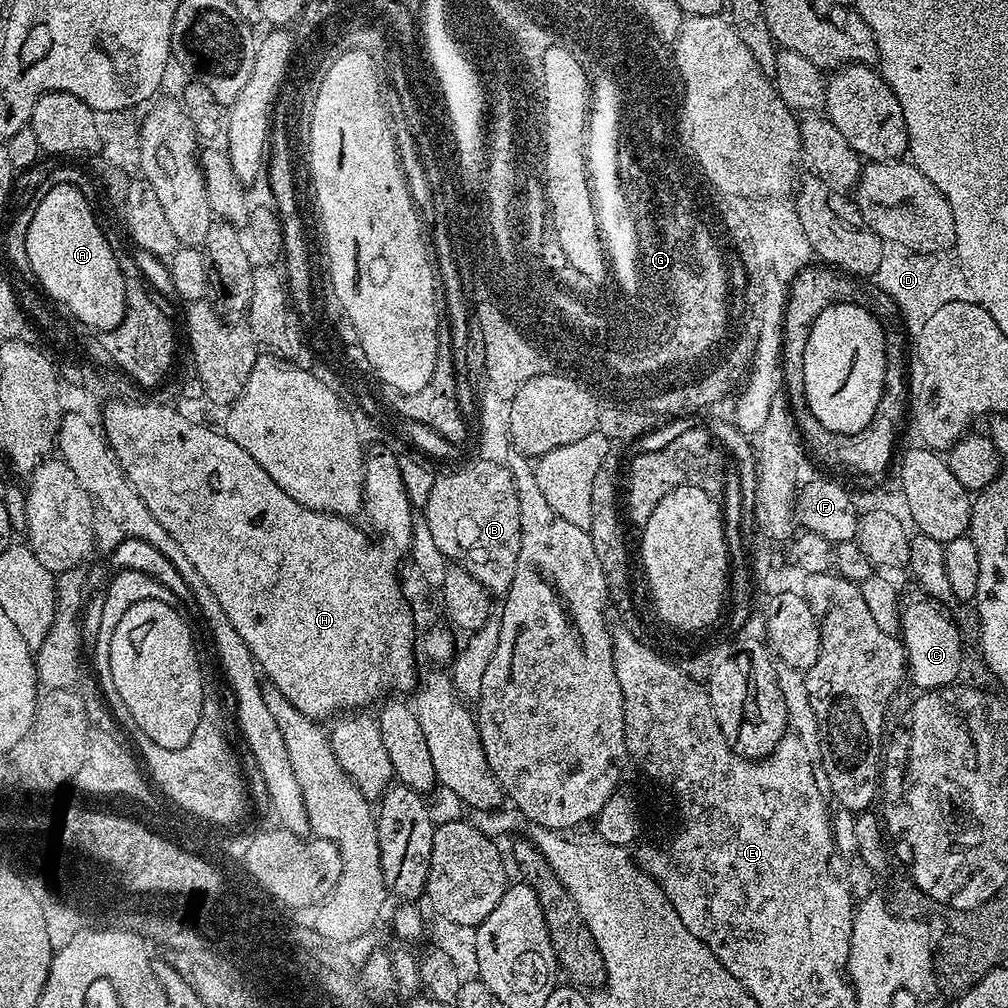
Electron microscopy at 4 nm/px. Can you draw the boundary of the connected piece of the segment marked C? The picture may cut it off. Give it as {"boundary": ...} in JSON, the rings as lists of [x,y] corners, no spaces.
{"boundary":[[[921,601],[905,605],[901,613],[900,638],[913,685],[932,691],[934,688],[949,687],[957,681],[958,670],[963,664],[964,643],[959,627],[951,617],[946,618],[931,601]]]}

